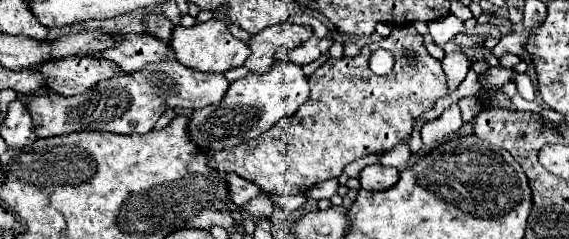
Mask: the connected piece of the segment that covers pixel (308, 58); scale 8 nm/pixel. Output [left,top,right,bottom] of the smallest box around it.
[276,37,332,65]

